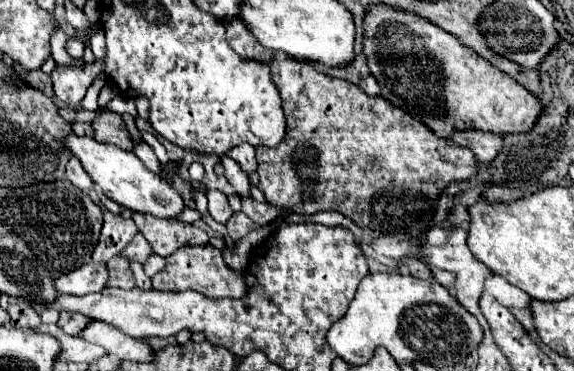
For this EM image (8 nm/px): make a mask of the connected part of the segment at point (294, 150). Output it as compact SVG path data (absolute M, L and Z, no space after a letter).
M239 18L221 20L227 32L229 46L241 54L243 60L257 60L271 70L273 84L283 98L283 112L287 118L287 134L275 148L257 146L259 190L267 202L277 208L291 208L299 214L315 214L323 210L337 210L361 228L375 228L379 232L411 232L415 228L429 228L437 198L451 182L467 180L477 172L473 152L449 146L437 138L425 124L417 122L397 106L385 102L381 96L367 96L359 86L331 78L317 72L309 62L299 62L285 52L265 50Z

